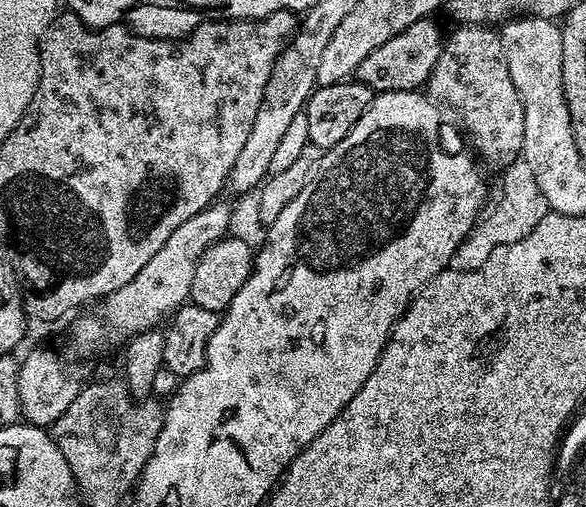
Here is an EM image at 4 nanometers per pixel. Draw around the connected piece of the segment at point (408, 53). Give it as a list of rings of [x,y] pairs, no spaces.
[[[432,17],[415,20],[399,36],[391,36],[387,44],[379,44],[371,56],[366,56],[355,71],[356,81],[362,82],[374,92],[386,90],[417,90],[428,83],[429,76],[435,66],[435,60],[441,55],[443,34],[433,23]]]

